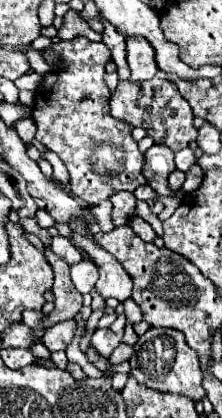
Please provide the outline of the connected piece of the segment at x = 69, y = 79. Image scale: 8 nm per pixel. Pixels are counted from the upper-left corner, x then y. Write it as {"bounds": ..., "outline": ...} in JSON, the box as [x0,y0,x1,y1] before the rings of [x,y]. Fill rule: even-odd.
{"bounds":[32,38,146,206],"outline":[[[76,38],[72,42],[62,40],[52,44],[52,48],[64,62],[64,70],[44,76],[36,92],[36,104],[32,108],[32,118],[38,128],[36,140],[60,156],[68,168],[72,192],[90,206],[98,206],[118,190],[134,192],[138,186],[146,184],[146,178],[142,176],[144,154],[138,150],[138,142],[132,138],[132,126],[110,116],[110,90],[104,84],[104,66],[110,60],[108,48],[102,42],[96,44],[88,38]],[[100,146],[112,146],[124,154],[120,176],[100,178],[96,172],[92,172],[90,160]]]}

